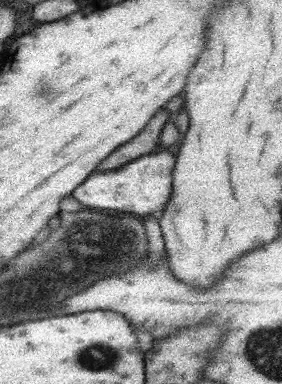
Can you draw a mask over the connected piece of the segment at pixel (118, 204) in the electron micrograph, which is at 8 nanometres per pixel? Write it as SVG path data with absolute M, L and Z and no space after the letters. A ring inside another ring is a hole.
M166 149L136 157L118 169L97 172L93 171L84 181L81 181L71 196L89 208L107 208L127 214L147 216L160 213L171 196L172 170L175 156Z

